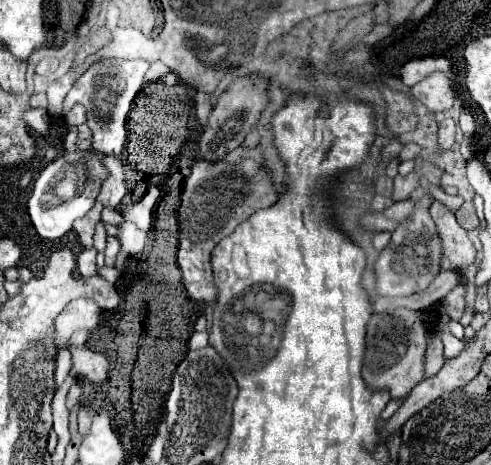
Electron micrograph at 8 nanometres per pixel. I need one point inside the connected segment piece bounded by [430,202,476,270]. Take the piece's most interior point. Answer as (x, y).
(457, 251)

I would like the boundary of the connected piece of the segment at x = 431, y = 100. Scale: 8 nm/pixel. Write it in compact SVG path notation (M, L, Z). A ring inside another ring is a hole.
M434 72L434 74L426 76L418 84L414 84L410 90L412 90L414 98L420 100L430 112L450 110L456 100L450 80L442 72Z

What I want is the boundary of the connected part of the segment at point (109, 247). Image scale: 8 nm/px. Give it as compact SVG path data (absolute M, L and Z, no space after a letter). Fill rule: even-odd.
M108 236L108 244L106 244L106 266L114 266L114 258L116 258L116 254L118 254L118 250L120 250L120 244L118 244L118 240L116 238L112 238L112 236Z

